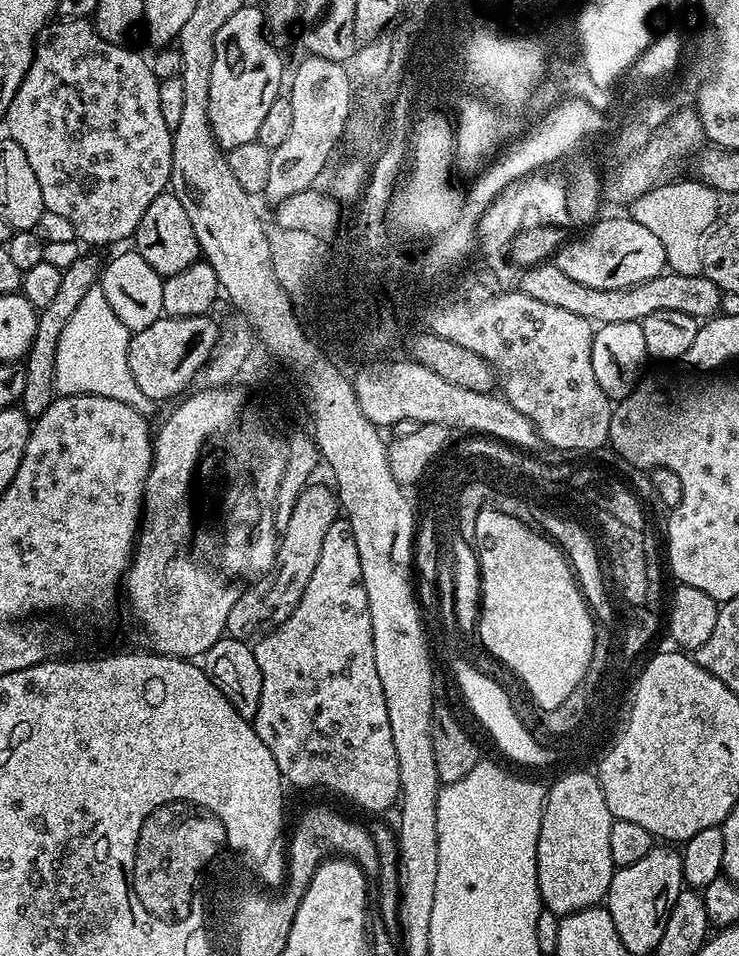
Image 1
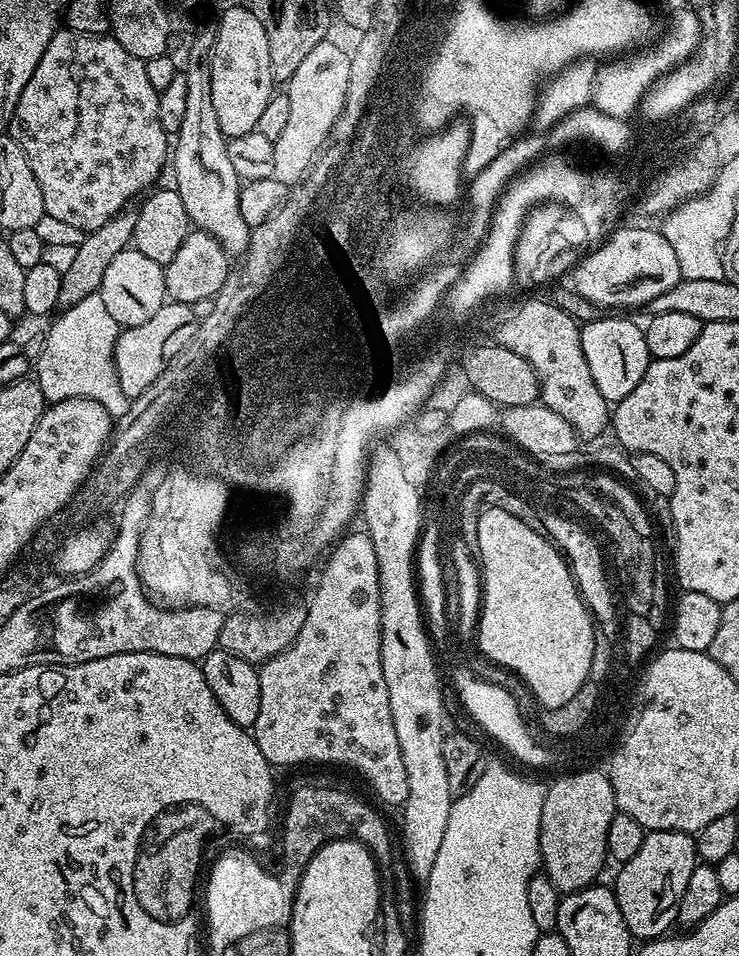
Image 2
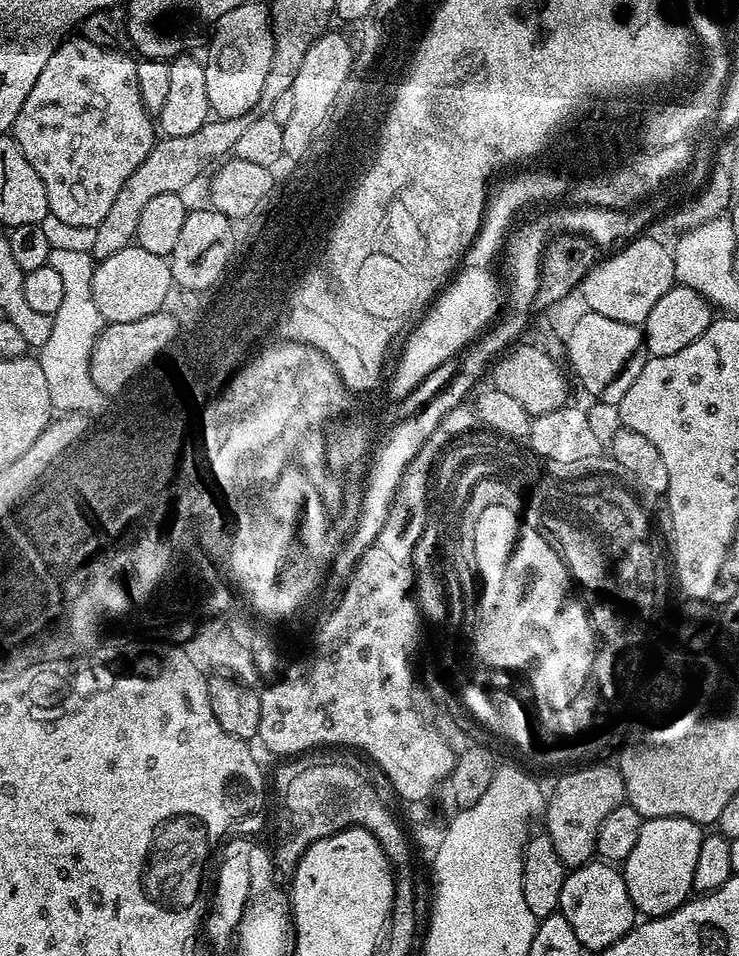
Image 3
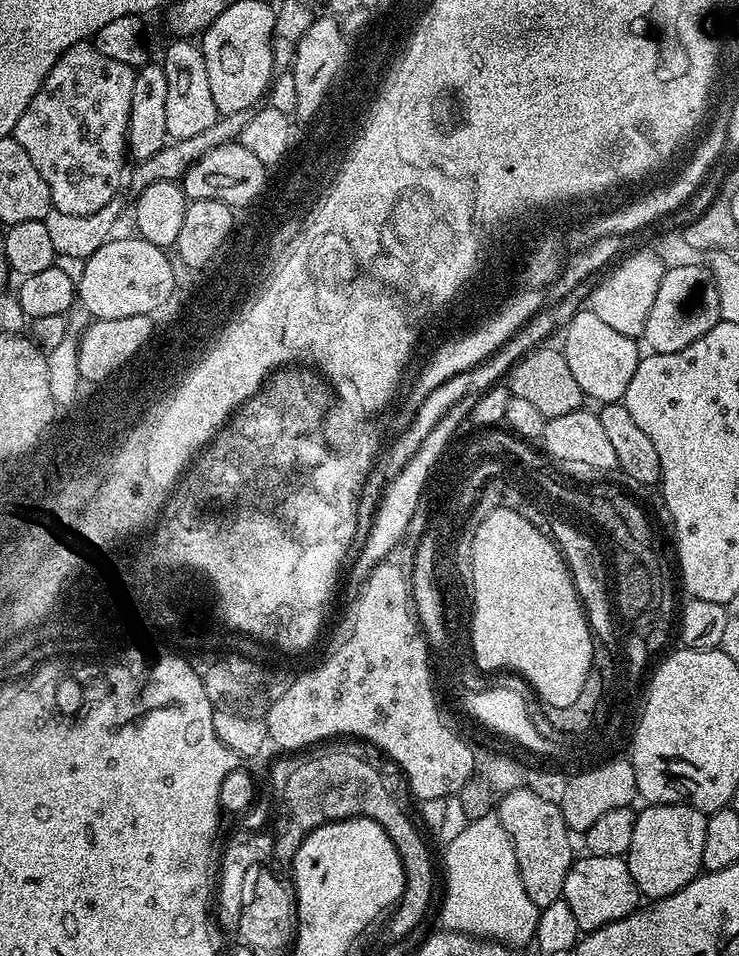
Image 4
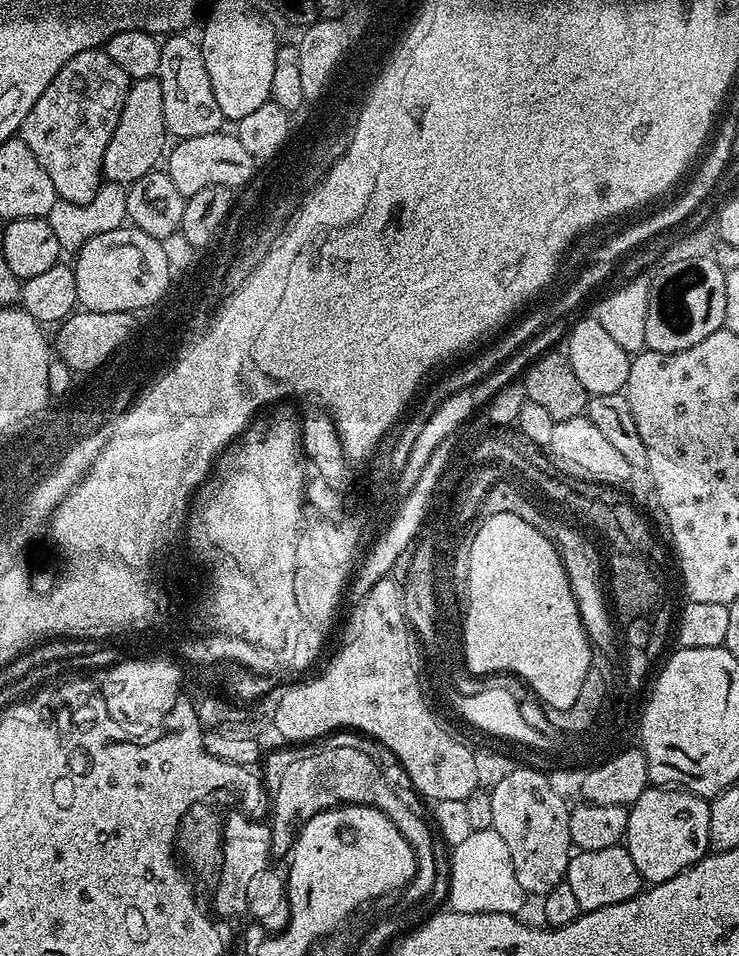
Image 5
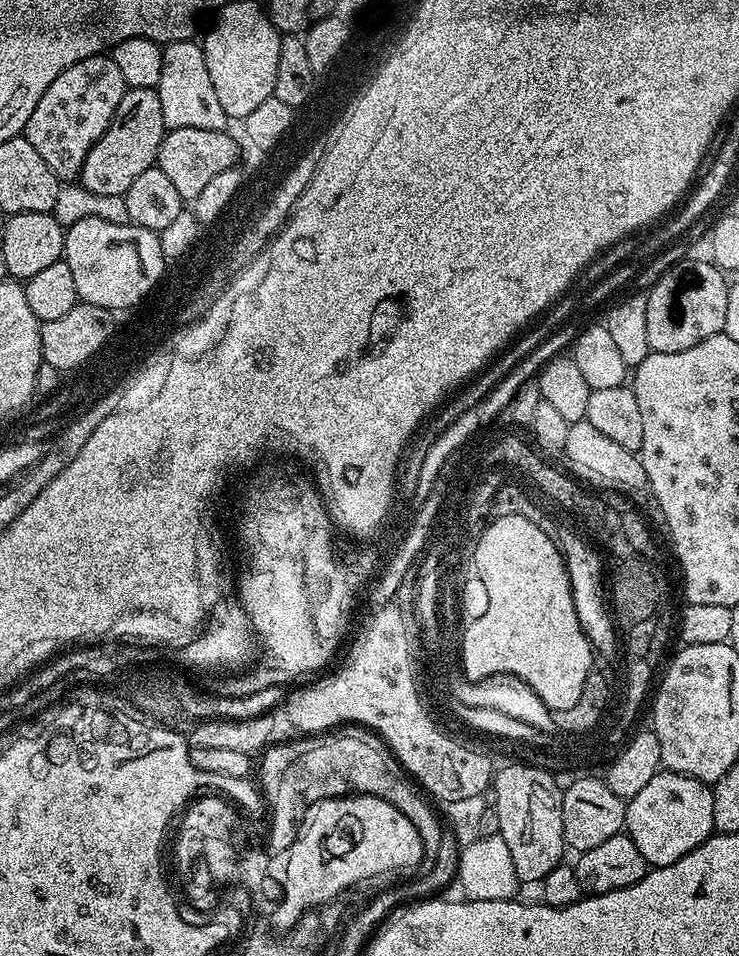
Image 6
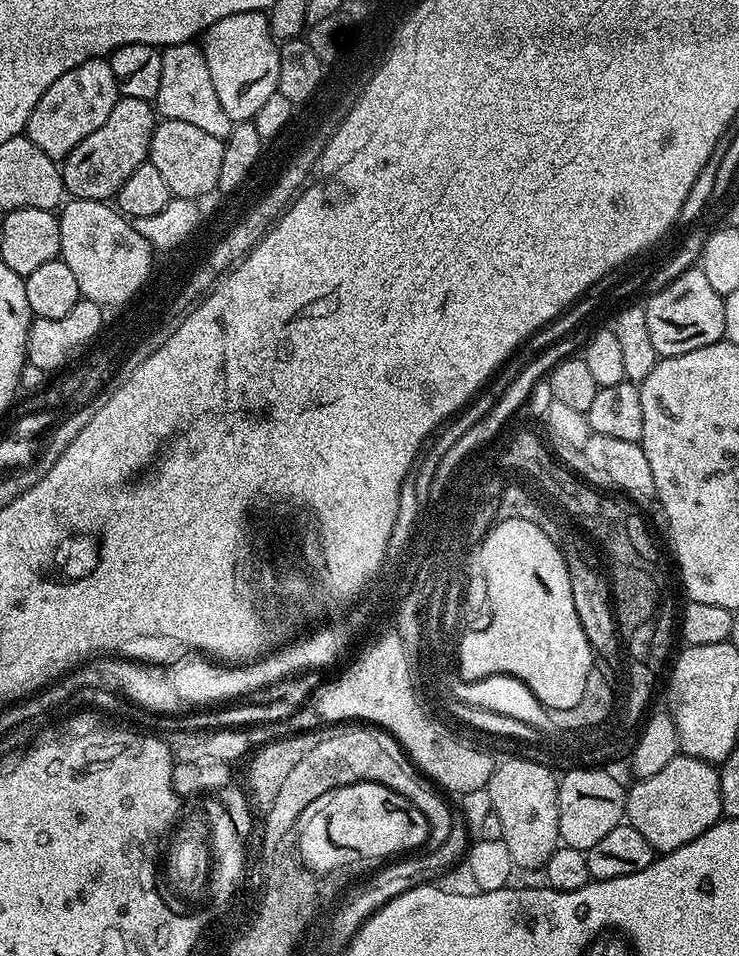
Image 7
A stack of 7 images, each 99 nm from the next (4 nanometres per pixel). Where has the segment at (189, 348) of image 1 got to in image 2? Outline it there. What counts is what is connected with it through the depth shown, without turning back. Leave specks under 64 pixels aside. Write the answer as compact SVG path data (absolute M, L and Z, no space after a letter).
M166 302L142 326L130 326L123 329L114 346L114 366L118 374L118 386L132 402L141 395L166 369L179 346L177 333L186 323L192 322L192 306Z

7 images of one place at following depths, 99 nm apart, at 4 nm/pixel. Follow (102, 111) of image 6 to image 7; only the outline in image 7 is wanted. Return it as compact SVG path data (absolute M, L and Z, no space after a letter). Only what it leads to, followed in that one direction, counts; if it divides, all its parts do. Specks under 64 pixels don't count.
M107 59L87 60L82 62L82 66L74 66L74 70L66 70L42 98L38 98L38 106L30 110L30 118L26 135L42 154L46 154L50 159L60 162L65 156L82 142L82 138L87 138L89 134L94 134L102 122L106 122L106 117L110 110L114 110L116 101L121 97L118 86L114 82L114 70L110 70Z

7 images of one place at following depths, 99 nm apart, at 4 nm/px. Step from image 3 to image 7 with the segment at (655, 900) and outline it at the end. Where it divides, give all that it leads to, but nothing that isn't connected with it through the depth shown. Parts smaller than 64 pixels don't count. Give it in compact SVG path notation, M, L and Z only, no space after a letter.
M677 754L677 756L670 762L666 762L666 766L662 766L662 770L658 770L658 774L654 774L645 780L636 780L633 783L633 788L629 787L626 792L626 820L627 823L634 826L634 830L638 830L638 834L642 834L642 838L646 838L646 842L650 842L653 853L663 854L666 852L673 852L682 846L686 846L690 842L694 842L694 838L698 838L706 830L710 830L715 826L717 820L721 819L722 813L720 810L720 774L715 764L708 764L704 760L699 760L693 756L685 756Z

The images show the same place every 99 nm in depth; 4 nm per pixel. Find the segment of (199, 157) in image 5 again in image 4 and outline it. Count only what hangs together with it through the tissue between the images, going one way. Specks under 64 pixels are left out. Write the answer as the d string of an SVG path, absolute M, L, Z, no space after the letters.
M239 142L223 144L198 158L186 170L182 178L184 193L188 195L189 201L193 200L217 200L226 202L233 210L244 210L251 200L259 201L268 180L269 169L246 146Z

